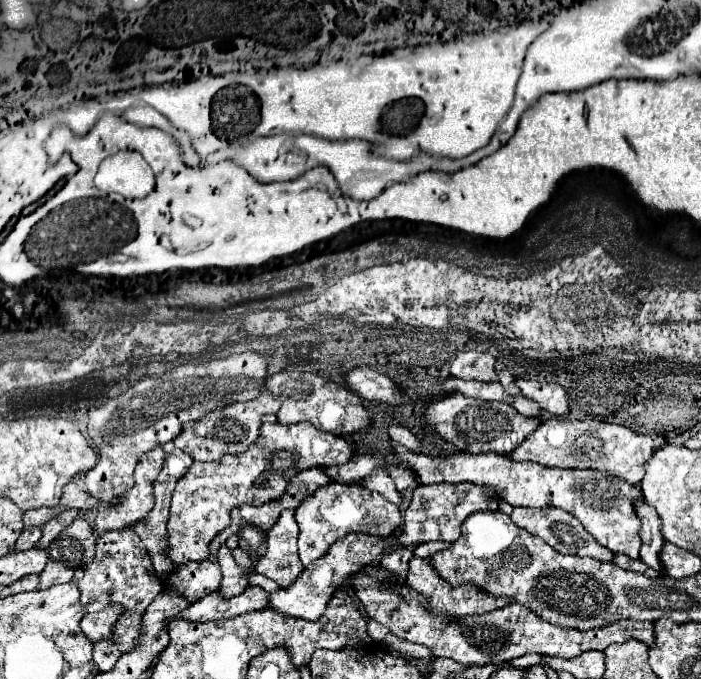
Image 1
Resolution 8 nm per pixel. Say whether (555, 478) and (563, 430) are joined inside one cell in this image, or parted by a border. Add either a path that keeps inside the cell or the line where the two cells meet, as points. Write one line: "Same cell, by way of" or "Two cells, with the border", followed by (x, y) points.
Two cells, with the border (536, 463), (546, 467), (562, 469), (580, 468), (605, 471), (610, 475), (621, 477), (630, 485), (635, 486)

